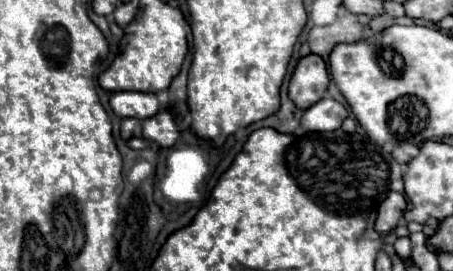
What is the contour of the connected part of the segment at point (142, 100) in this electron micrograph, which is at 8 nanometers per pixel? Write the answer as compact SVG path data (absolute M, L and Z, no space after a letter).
M119 91L111 95L111 109L117 117L127 119L149 119L149 115L157 115L159 103L153 93L137 93L137 91Z

